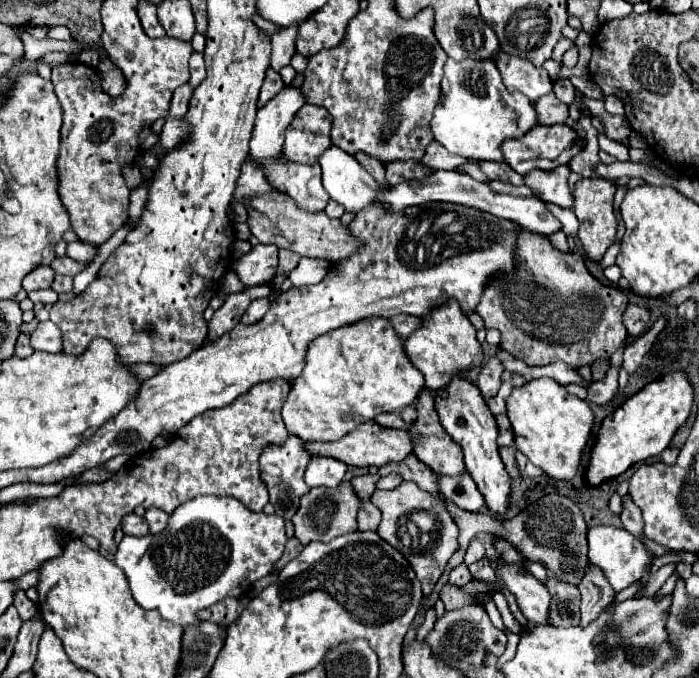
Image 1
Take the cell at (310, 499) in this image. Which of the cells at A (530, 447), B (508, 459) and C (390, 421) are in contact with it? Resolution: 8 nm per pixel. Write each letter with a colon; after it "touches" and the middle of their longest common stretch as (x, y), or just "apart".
A: apart
B: apart
C: apart

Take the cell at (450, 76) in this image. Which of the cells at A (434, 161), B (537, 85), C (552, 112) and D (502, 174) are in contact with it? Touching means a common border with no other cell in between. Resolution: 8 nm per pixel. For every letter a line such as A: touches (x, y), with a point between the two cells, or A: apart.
A: touches (450, 152)
B: touches (506, 86)
C: touches (535, 113)
D: touches (489, 160)

